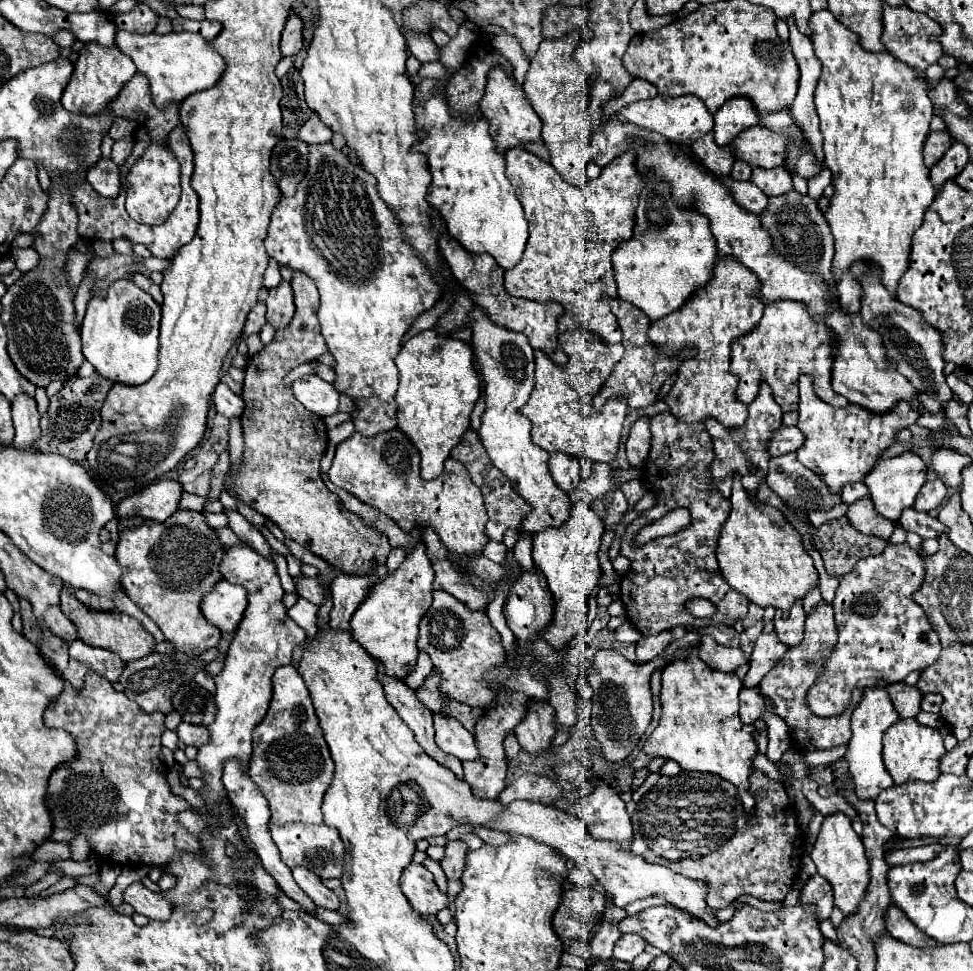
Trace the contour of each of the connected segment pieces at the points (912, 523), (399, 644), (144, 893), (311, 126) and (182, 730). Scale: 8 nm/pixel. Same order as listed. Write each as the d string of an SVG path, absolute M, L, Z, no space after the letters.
M907 507L899 519L899 525L911 533L921 535L923 539L927 537L937 537L941 531L945 531L943 523L937 517L931 517L929 513L921 513L913 507Z
M417 543L393 573L385 575L381 581L369 587L365 599L351 617L353 639L369 655L383 661L385 673L391 677L403 679L409 673L409 669L405 667L415 665L417 661L419 621L431 607L431 583L433 583L433 569L425 553L425 543Z
M133 883L125 889L123 901L133 905L133 909L149 919L169 919L171 915L171 903L163 899L161 893L155 893L147 889L143 883Z
M311 115L311 119L301 127L299 139L305 139L309 145L331 141L331 129L319 119L319 115Z
M181 723L177 727L177 735L185 745L195 745L195 747L201 747L209 741L207 727L195 727L195 725L189 725L189 723Z

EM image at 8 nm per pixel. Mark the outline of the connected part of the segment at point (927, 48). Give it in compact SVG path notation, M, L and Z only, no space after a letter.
M905 5L901 7L883 7L883 35L881 41L885 45L885 49L897 59L907 63L913 69L925 71L929 65L937 63L937 59L943 55L943 47L937 41L937 37L943 33L941 25L937 21L933 21L931 17L927 17L925 13L917 13Z

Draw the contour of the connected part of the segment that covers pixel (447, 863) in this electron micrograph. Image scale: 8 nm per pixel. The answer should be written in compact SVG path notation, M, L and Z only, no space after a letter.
M463 841L447 843L447 847L445 847L445 859L439 865L443 867L445 875L451 881L461 879L461 873L465 869L465 855L467 855L467 845Z

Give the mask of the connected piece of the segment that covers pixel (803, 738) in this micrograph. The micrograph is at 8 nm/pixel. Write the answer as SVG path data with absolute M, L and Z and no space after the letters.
M819 601L819 605L807 615L805 621L805 637L797 647L791 647L781 661L763 677L759 689L763 695L767 695L773 705L775 705L775 713L785 719L785 723L789 725L789 733L791 739L801 745L799 751L807 751L809 743L807 741L815 741L815 749L831 749L831 747L839 747L839 745L847 745L851 739L851 715L855 707L859 704L863 696L863 689L857 688L853 690L849 709L843 715L837 717L817 717L809 711L807 703L805 703L805 693L809 691L809 687L813 685L817 673L821 671L821 663L825 661L825 657L829 655L829 651L833 649L833 643L837 641L837 627L833 621L833 607L827 601Z

